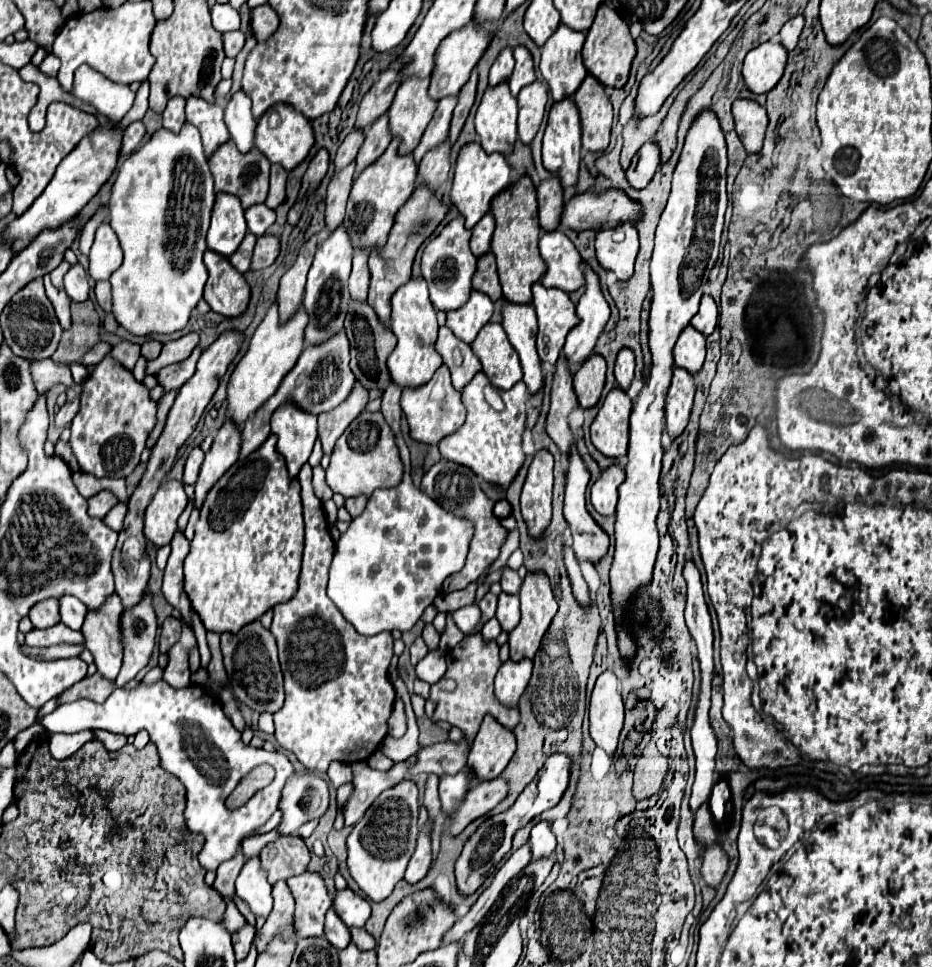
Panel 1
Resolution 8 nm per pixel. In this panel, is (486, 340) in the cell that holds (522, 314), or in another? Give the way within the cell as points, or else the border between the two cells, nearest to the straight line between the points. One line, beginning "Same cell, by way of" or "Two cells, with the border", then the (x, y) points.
Two cells, with the border (502, 324), (521, 362), (522, 380)

